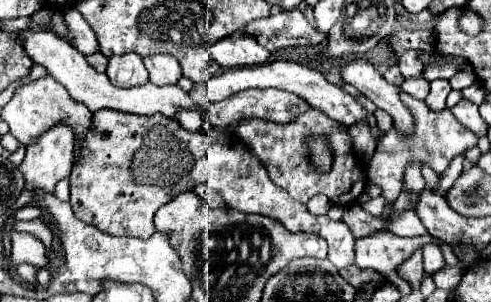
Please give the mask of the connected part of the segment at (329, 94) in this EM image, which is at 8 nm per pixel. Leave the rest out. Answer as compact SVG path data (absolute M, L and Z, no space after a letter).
M275 60L275 62L267 62L267 64L261 64L261 66L253 66L253 68L225 70L223 74L213 76L207 84L199 84L197 88L193 88L189 94L201 106L209 106L211 102L219 102L219 100L223 100L223 98L227 98L227 96L231 96L235 92L241 92L245 88L279 88L279 90L287 90L287 92L297 94L299 98L303 98L311 108L321 110L325 116L329 116L331 120L341 122L345 126L351 126L351 124L355 124L359 120L367 120L371 124L371 128L373 128L373 134L377 138L381 136L381 130L375 124L375 116L367 114L353 96L349 96L343 88L333 86L331 82L327 82L321 72L311 70L311 68L307 68L303 64L297 64L297 62Z

